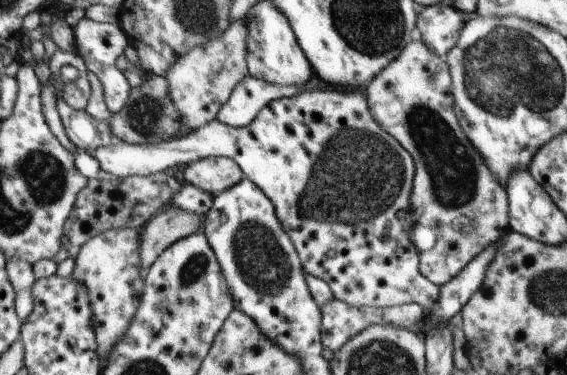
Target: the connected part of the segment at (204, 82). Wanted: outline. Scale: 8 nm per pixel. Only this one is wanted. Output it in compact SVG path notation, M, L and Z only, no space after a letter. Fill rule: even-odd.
M247 16L231 23L231 26L225 30L219 38L213 38L205 42L203 46L195 46L191 52L187 52L183 58L179 58L166 72L163 78L166 79L166 88L171 103L175 106L178 114L178 120L181 120L186 131L194 131L204 124L216 119L217 113L221 107L226 104L232 95L235 86L249 76L247 68Z

